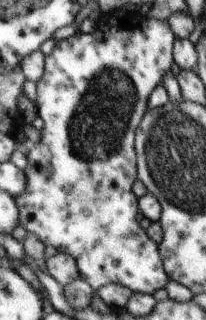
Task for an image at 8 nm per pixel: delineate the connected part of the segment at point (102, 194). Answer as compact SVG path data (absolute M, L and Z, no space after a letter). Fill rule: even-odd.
M145 18L139 26L129 26L118 24L114 20L108 20L105 25L92 33L77 31L72 37L56 42L51 49L51 53L46 56L46 71L41 80L38 80L38 97L35 102L38 108L38 114L44 122L41 130L41 139L30 149L27 157L27 166L24 169L28 182L26 184L26 193L17 198L20 210L20 224L28 233L35 233L47 245L53 246L59 253L67 253L73 256L78 262L78 267L83 277L95 291L104 286L123 283L137 293L152 294L157 288L163 288L169 280L169 276L162 267L162 259L158 254L157 245L147 236L145 229L141 228L137 214L140 211L140 198L133 194L133 184L139 180L138 175L138 151L136 150L136 134L138 128L142 125L149 110L149 97L157 84L161 82L163 74L171 68L174 60L171 60L171 44L174 44L175 35L170 29L166 19Z

